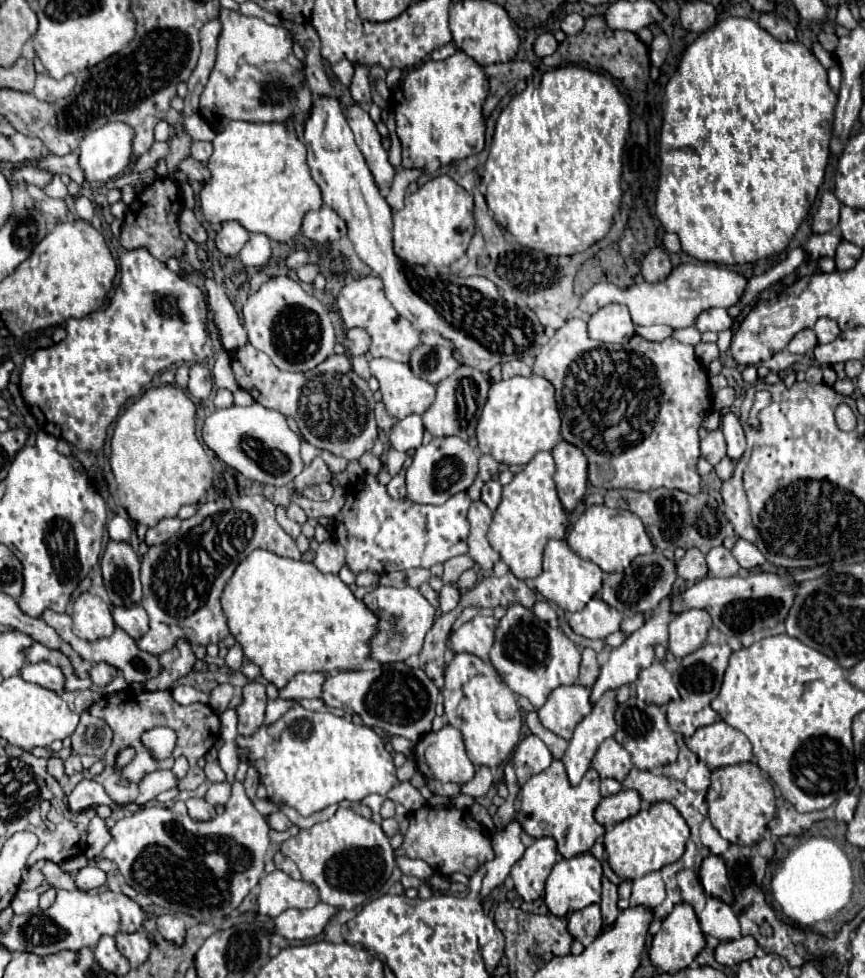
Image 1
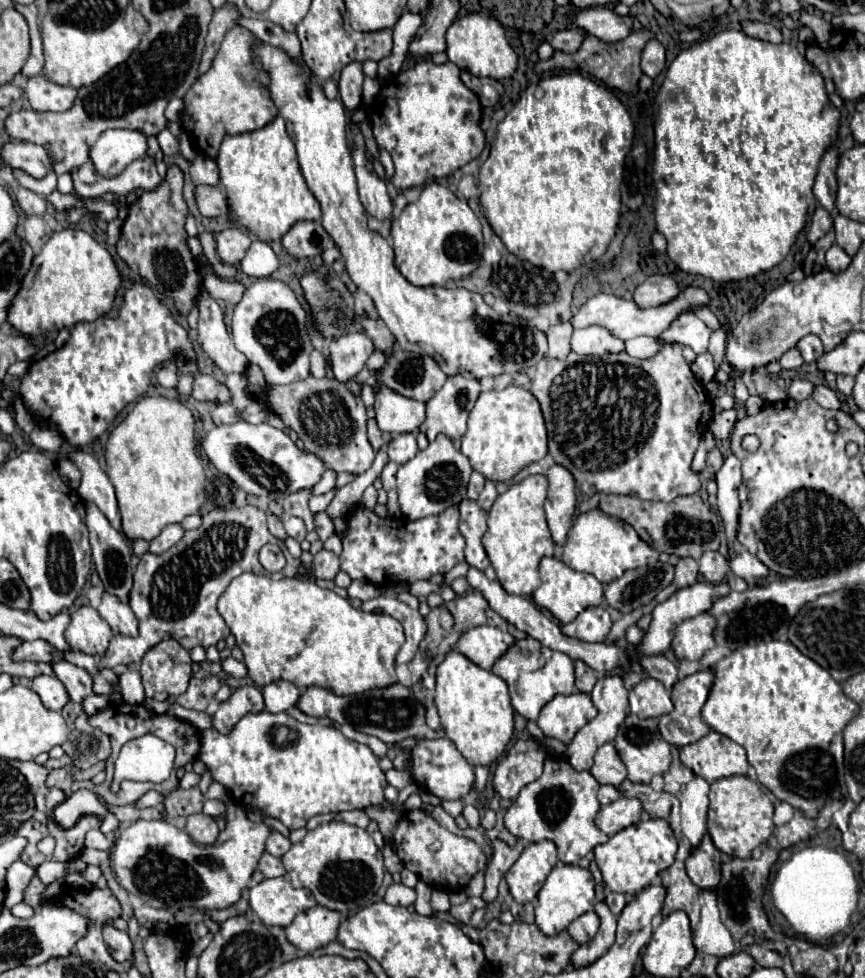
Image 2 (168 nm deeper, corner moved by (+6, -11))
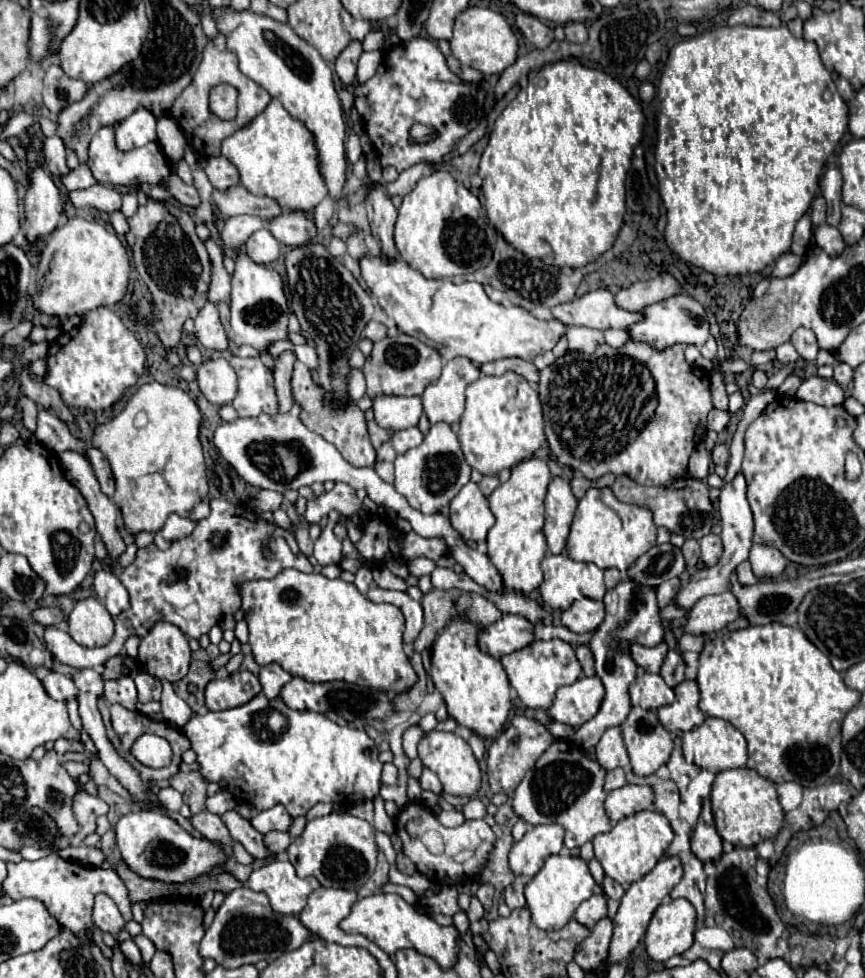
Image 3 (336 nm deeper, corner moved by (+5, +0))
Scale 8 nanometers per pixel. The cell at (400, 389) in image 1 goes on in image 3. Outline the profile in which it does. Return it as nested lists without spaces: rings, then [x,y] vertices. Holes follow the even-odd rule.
[[[381,395],[373,401],[373,413],[379,427],[401,431],[417,425],[423,413],[423,405],[421,405],[421,397]]]

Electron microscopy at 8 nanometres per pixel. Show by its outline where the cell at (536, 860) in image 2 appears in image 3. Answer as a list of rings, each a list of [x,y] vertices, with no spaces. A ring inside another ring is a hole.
[[[533,825],[521,841],[513,843],[513,849],[509,853],[511,871],[515,875],[533,877],[551,855],[557,855],[561,851],[561,847],[561,825]]]

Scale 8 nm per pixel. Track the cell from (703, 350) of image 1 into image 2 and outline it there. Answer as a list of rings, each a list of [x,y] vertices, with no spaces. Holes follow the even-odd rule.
[[[708,352],[698,354],[696,360],[692,362],[692,372],[694,372],[694,376],[696,376],[702,384],[708,384],[708,382],[714,378],[714,374],[716,374],[716,368],[714,368],[714,360],[712,360],[712,356],[710,356]]]

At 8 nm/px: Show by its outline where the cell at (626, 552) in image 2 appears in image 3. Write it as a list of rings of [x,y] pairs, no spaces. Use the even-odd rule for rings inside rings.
[[[611,487],[589,489],[585,497],[579,499],[567,539],[567,555],[575,561],[595,563],[601,569],[615,567],[621,573],[627,573],[627,569],[655,545],[655,539],[657,525],[653,525],[653,513],[649,513],[649,509],[621,503]]]

